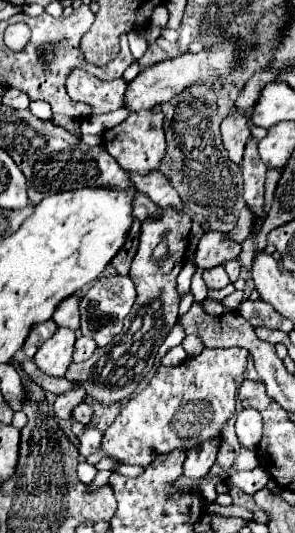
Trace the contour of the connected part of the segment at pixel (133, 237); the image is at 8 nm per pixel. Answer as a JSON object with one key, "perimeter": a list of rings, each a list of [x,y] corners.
{"perimeter":[[[133,218],[133,224],[131,224],[131,230],[125,238],[125,244],[123,248],[115,254],[115,258],[111,260],[111,266],[117,270],[117,274],[127,274],[129,272],[129,264],[137,252],[137,242],[139,242],[139,228],[141,224],[137,224],[137,218]]]}

